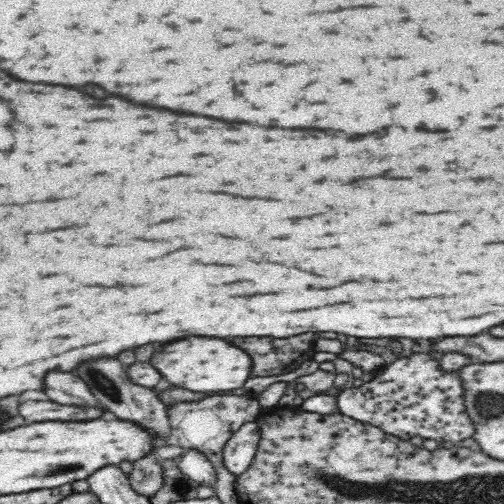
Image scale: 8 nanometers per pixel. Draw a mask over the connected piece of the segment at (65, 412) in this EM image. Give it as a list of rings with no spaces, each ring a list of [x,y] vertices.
[[[28,400],[20,406],[20,414],[28,422],[46,422],[46,420],[60,420],[60,422],[86,422],[86,420],[98,420],[106,414],[106,410],[98,408],[84,408],[84,406],[64,406],[54,402],[34,402]]]

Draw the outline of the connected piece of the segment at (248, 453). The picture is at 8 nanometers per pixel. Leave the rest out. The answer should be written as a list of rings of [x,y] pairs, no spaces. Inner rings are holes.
[[[260,420],[244,424],[238,432],[234,432],[234,436],[228,440],[224,448],[224,466],[228,468],[228,472],[232,472],[234,476],[244,474],[256,458],[260,440],[262,440]]]

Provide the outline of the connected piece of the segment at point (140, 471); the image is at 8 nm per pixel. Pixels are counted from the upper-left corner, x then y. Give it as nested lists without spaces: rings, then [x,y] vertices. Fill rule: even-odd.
[[[148,456],[144,460],[138,460],[134,464],[134,470],[132,470],[132,476],[130,478],[130,484],[132,488],[144,496],[144,498],[152,498],[164,484],[164,478],[162,478],[162,464],[156,456]]]

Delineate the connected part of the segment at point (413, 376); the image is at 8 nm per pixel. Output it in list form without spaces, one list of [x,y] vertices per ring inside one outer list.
[[[412,354],[386,364],[376,378],[360,388],[342,390],[336,396],[338,414],[372,424],[400,440],[422,436],[440,446],[456,446],[460,440],[476,436],[476,426],[466,410],[466,388],[458,372],[448,372],[430,354]]]

